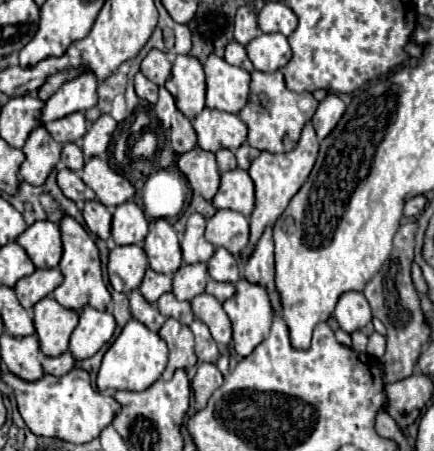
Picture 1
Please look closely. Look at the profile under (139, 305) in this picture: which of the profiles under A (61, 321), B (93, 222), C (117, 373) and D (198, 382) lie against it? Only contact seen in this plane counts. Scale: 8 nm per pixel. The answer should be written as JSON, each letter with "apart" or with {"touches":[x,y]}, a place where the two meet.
{"A":"apart","B":"apart","C":{"touches":[144,325]},"D":"apart"}

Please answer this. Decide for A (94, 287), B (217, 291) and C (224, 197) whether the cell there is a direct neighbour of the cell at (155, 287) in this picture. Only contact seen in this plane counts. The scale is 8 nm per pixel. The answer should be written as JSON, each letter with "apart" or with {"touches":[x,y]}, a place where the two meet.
{"A":"apart","B":"apart","C":"apart"}

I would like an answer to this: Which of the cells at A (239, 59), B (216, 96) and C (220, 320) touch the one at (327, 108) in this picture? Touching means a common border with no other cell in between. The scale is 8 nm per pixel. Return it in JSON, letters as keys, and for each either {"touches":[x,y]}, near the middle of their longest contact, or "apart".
{"A":"apart","B":"apart","C":"apart"}

